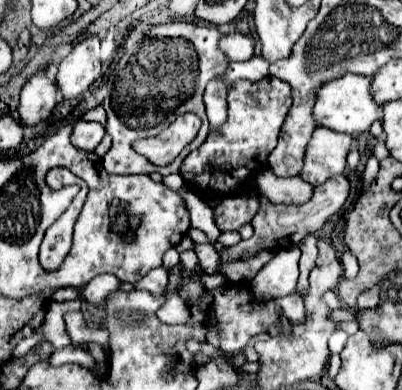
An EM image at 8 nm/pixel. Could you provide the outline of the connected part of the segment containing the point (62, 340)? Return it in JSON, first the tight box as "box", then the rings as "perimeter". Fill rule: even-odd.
{"box":[37,297,81,349],"perimeter":[[[81,297],[73,301],[63,301],[63,303],[49,303],[47,315],[45,315],[41,327],[37,329],[37,333],[43,335],[43,341],[51,343],[55,349],[63,349],[63,347],[73,345],[71,337],[65,331],[63,315],[65,315],[65,311],[80,310],[81,304]]]}

